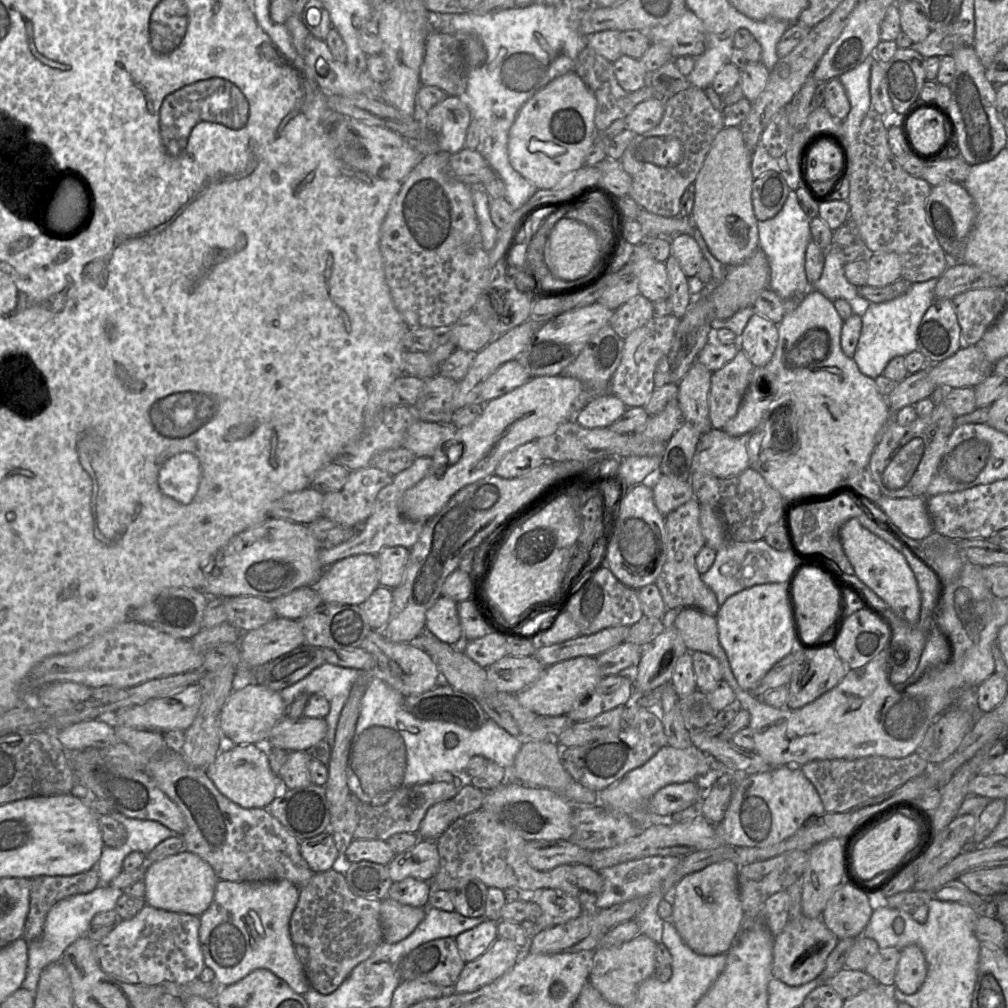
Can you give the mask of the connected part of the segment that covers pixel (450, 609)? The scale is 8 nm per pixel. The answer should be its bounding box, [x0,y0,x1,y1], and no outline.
[425,596,463,646]

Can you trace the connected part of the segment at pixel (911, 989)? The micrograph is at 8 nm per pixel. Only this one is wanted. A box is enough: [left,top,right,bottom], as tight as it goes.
[894,945,927,994]

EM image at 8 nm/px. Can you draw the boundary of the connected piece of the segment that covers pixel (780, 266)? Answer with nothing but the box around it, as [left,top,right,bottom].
[758,190,812,298]

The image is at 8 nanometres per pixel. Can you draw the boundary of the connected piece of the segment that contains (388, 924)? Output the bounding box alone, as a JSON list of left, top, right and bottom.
[380,897,424,943]

